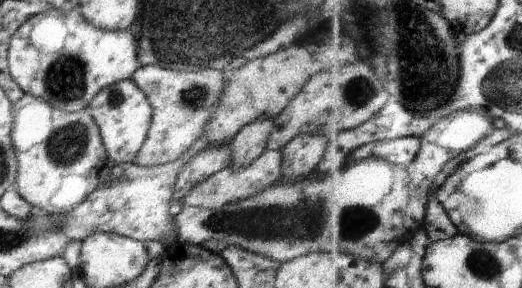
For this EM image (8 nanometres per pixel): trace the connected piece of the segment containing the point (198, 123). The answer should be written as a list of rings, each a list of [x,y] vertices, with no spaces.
[[[153,65],[140,66],[132,77],[135,84],[147,95],[152,106],[151,124],[147,131],[146,139],[136,154],[134,163],[142,167],[154,167],[178,159],[189,147],[203,134],[208,120],[215,112],[215,105],[219,101],[220,94],[226,85],[223,73],[212,68],[201,69],[200,71],[172,71],[163,67]]]

